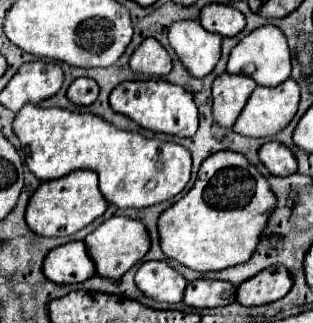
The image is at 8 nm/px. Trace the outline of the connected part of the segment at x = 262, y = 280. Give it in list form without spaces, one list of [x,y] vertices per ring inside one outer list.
[[[267,268],[237,286],[237,302],[243,306],[261,306],[283,298],[291,288],[289,272],[281,268]]]

